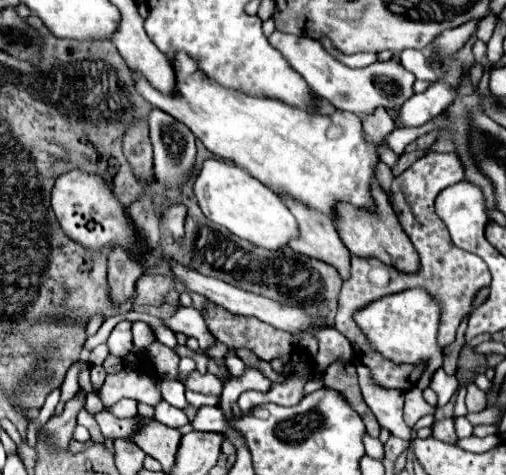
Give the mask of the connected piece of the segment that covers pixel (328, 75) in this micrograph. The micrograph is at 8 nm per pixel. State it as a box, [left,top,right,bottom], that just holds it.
[269,30,415,116]

